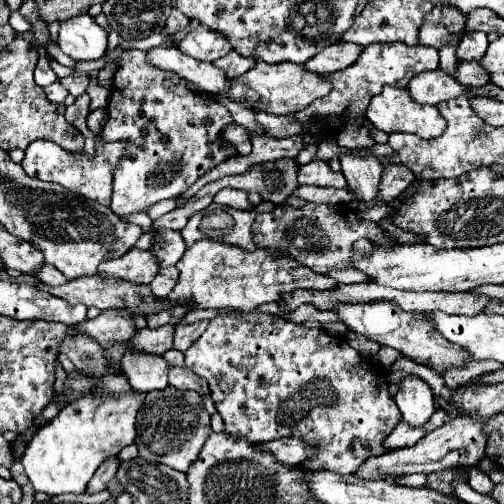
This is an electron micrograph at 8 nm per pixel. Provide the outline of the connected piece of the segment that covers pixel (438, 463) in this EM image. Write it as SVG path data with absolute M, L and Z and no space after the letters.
M453 419L443 427L427 433L425 439L417 441L413 447L403 447L401 451L389 451L379 457L367 459L357 475L365 479L395 479L399 475L433 473L453 465L477 465L485 455L485 441L485 419Z

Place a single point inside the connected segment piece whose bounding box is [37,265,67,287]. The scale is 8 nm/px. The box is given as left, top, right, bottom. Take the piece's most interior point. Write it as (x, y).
(50, 275)

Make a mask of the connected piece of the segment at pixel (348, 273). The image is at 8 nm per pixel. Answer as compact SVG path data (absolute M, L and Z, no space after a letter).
M343 269L343 271L331 271L329 273L337 283L361 283L361 281L371 281L371 277L359 269Z

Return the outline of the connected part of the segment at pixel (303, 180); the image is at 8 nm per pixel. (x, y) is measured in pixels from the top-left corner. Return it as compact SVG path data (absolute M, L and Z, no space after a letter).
M311 161L299 169L299 185L317 185L317 187L345 187L343 173L337 173L325 161Z

